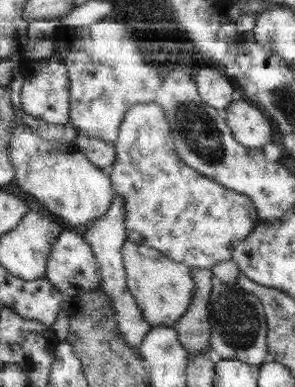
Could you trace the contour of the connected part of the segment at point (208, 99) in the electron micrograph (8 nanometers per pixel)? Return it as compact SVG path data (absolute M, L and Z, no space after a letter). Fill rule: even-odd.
M200 68L195 78L200 98L216 110L225 110L231 103L232 92L236 88L230 84L228 77L222 76L214 68Z

